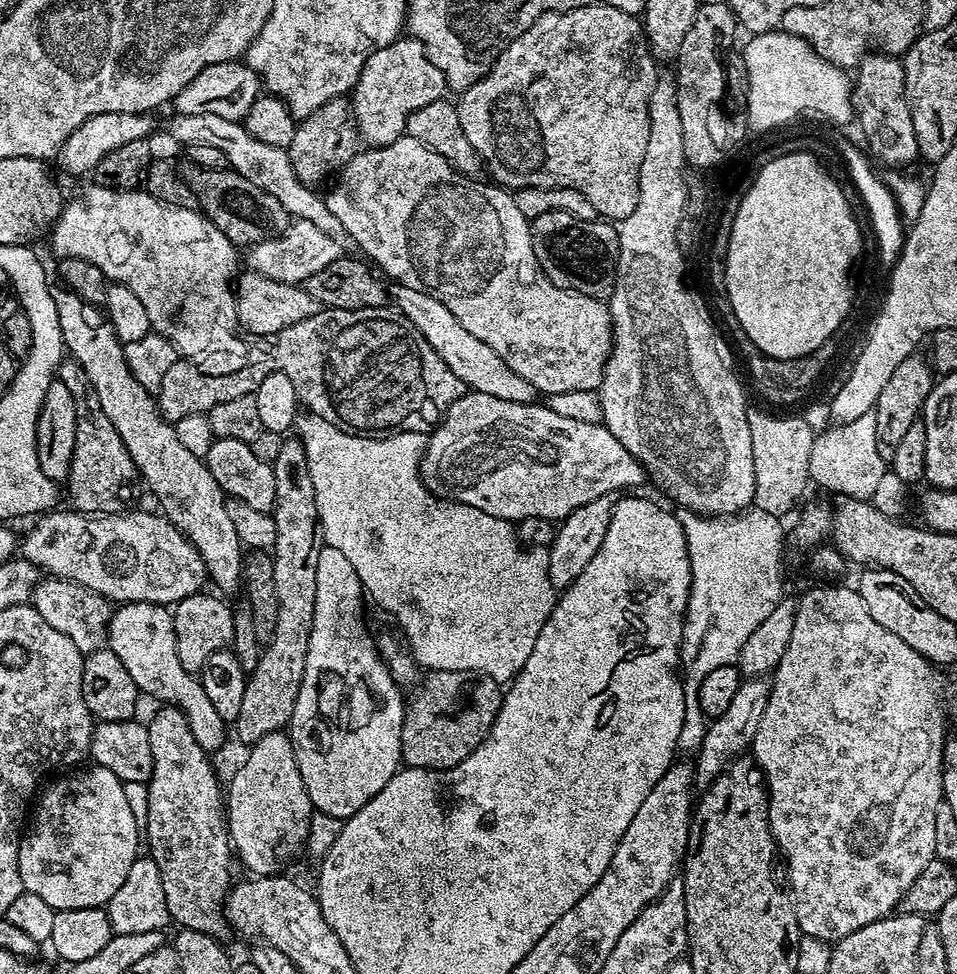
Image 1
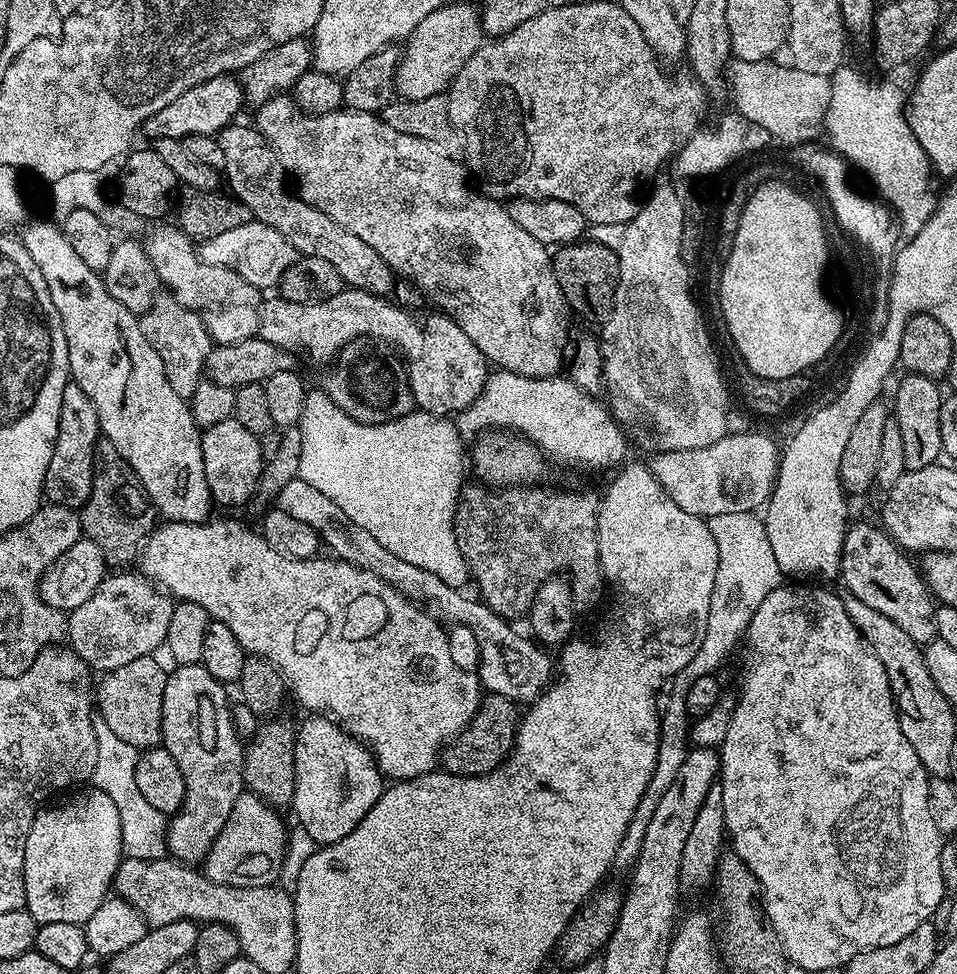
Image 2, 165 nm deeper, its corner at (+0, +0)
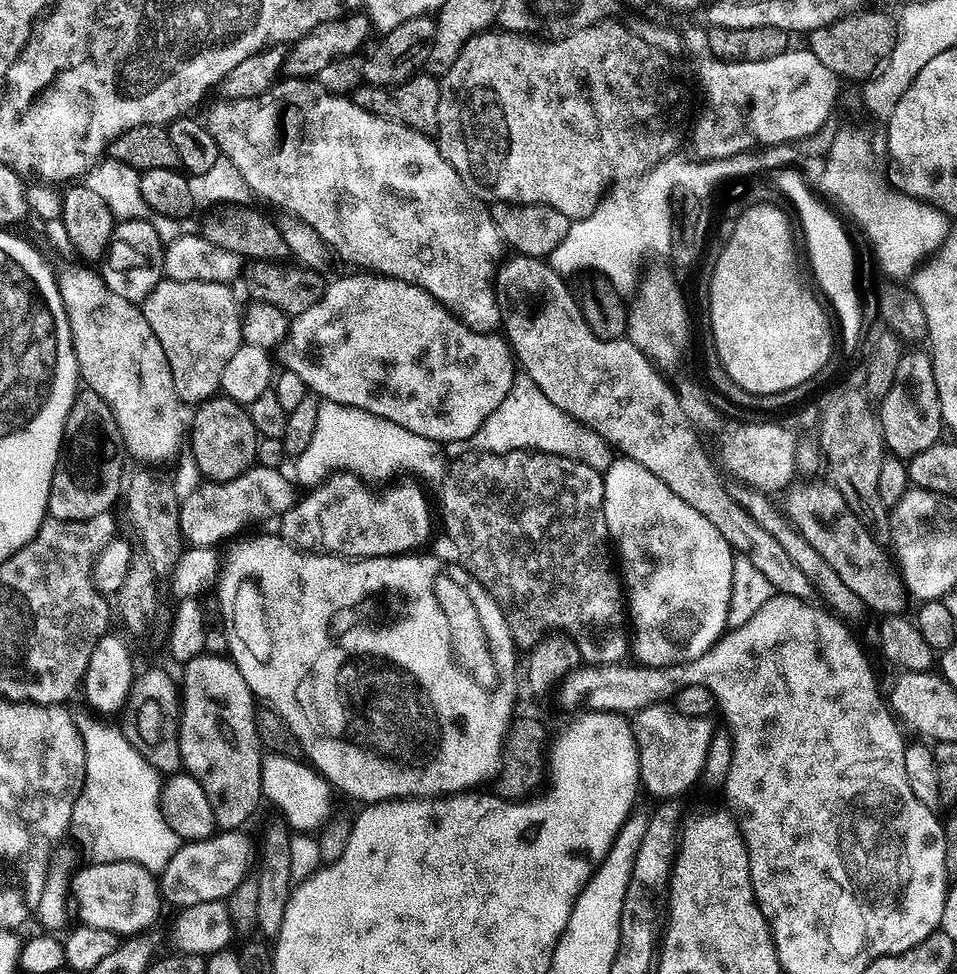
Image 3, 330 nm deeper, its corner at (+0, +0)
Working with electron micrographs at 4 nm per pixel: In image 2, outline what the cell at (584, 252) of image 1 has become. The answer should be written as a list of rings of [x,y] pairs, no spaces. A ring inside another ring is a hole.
[[[581,238],[575,244],[555,249],[552,256],[552,272],[569,309],[580,316],[607,317],[614,306],[616,283],[620,277],[620,257],[610,244],[599,244],[591,238]]]

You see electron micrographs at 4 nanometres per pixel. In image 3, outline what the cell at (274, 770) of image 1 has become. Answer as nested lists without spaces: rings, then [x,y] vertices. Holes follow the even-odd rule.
[[[220,830],[207,836],[205,840],[190,840],[181,843],[179,850],[166,862],[166,866],[158,873],[158,885],[161,901],[165,905],[173,904],[173,909],[188,908],[198,902],[210,902],[211,900],[227,901],[235,888],[246,878],[250,864],[250,844],[247,838],[238,830]]]

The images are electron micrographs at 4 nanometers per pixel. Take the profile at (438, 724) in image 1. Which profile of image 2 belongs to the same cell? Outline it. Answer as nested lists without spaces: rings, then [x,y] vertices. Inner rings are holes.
[[[485,695],[468,727],[439,753],[438,760],[443,771],[456,776],[484,776],[487,772],[493,772],[508,759],[508,753],[516,743],[517,723],[518,708],[513,701],[501,696]]]

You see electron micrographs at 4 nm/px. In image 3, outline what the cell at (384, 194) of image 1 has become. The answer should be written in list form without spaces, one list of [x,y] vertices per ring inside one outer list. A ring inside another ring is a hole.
[[[284,78],[257,96],[220,98],[220,101],[209,110],[206,126],[214,142],[218,142],[220,155],[230,158],[230,162],[238,166],[238,174],[242,174],[242,178],[247,182],[249,193],[257,192],[262,199],[269,200],[280,208],[288,208],[289,217],[300,220],[310,230],[314,230],[321,242],[333,253],[336,251],[346,263],[357,264],[357,269],[367,270],[373,274],[393,276],[396,280],[416,284],[475,332],[492,332],[495,324],[497,327],[501,323],[500,308],[494,291],[494,267],[498,262],[496,255],[499,254],[500,248],[502,249],[502,241],[492,221],[489,205],[478,199],[465,186],[458,170],[454,170],[454,166],[446,162],[440,147],[431,135],[416,132],[410,126],[399,124],[390,116],[379,116],[362,110],[362,106],[354,106],[354,102],[347,95],[328,92],[316,78]]]

